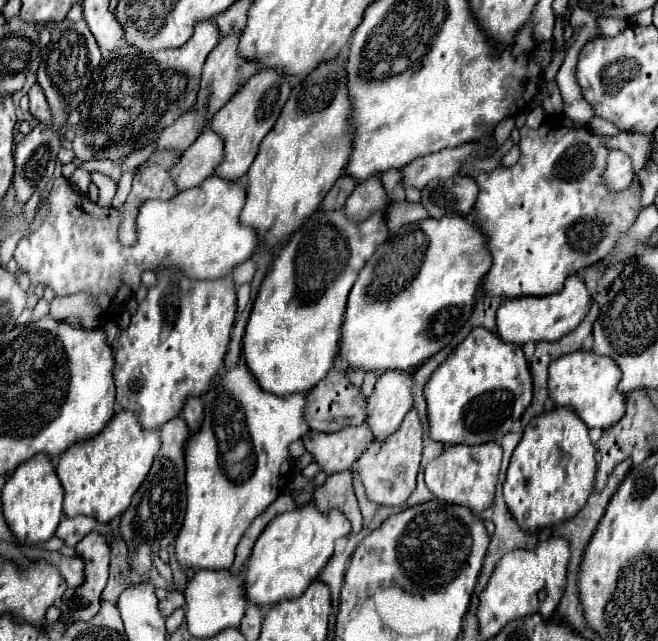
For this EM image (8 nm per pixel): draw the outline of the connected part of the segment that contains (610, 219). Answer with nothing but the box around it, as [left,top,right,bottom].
[476,118,642,298]

